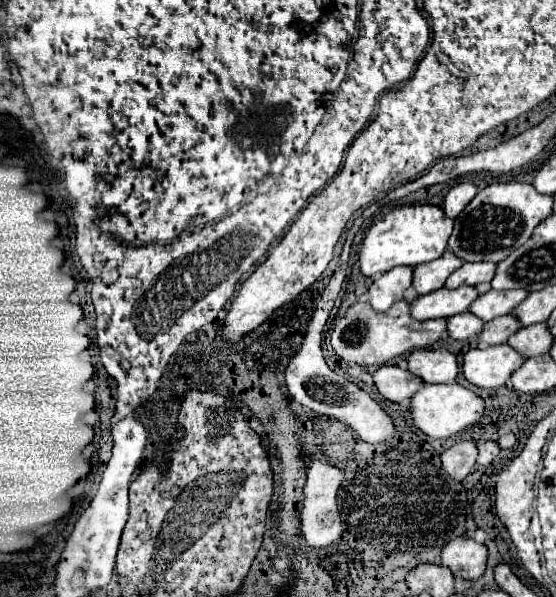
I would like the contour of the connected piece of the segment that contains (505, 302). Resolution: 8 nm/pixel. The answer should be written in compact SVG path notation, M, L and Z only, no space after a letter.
M508 289L508 291L488 291L474 301L470 313L478 315L482 321L492 321L496 317L510 315L524 299L528 297L526 289Z

